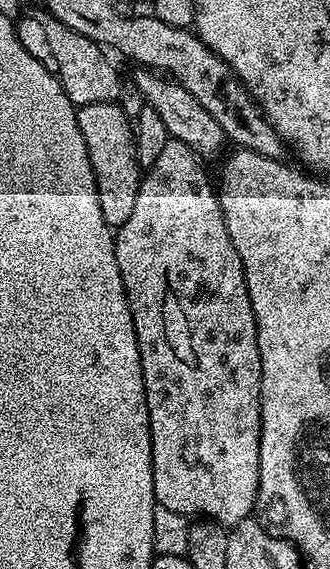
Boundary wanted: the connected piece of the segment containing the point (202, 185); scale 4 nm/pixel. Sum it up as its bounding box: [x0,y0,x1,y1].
[115,139,262,526]

